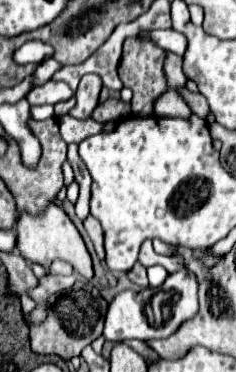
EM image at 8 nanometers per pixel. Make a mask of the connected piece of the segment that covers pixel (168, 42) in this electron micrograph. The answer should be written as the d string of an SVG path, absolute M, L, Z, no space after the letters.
M168 29L168 30L153 30L153 31L144 31L139 34L139 36L147 36L149 40L153 40L159 48L167 50L167 52L173 52L177 56L183 58L185 50L187 50L187 38L179 32Z

